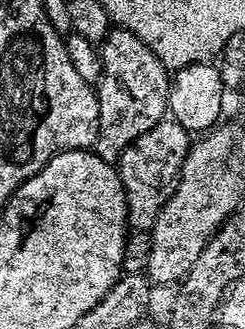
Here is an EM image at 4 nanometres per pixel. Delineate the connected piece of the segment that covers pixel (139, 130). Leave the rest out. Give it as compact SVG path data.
M110 27L99 51L101 81L95 86L99 102L99 134L95 151L99 158L116 165L127 146L166 119L171 76L157 55L126 28Z

